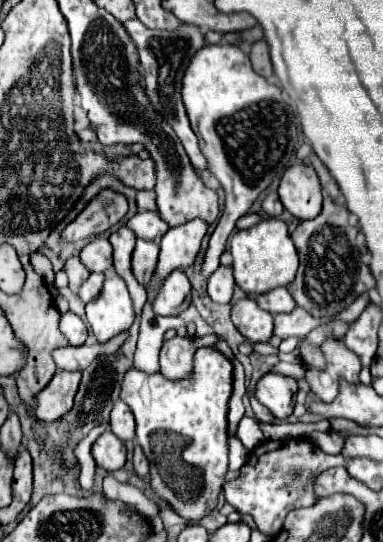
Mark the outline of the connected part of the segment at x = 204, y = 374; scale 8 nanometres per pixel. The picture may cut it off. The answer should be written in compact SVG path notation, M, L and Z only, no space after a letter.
M200 348L194 354L192 380L166 380L160 372L148 374L130 368L122 382L120 398L130 406L136 418L136 442L150 462L150 488L178 516L188 522L200 522L218 504L228 472L228 400L232 396L232 362L214 348Z

